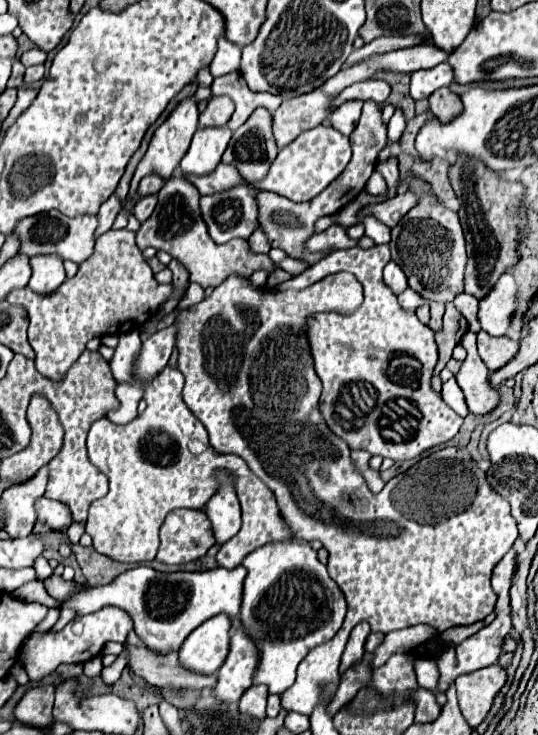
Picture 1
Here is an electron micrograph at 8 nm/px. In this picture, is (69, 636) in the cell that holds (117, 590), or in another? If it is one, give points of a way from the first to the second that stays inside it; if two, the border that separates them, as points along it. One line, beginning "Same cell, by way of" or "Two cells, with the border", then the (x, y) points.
Two cells, with the border (50, 632), (60, 632), (61, 628), (64, 628), (70, 621), (99, 611), (105, 606), (119, 607), (127, 611), (130, 619), (134, 622), (133, 630)

